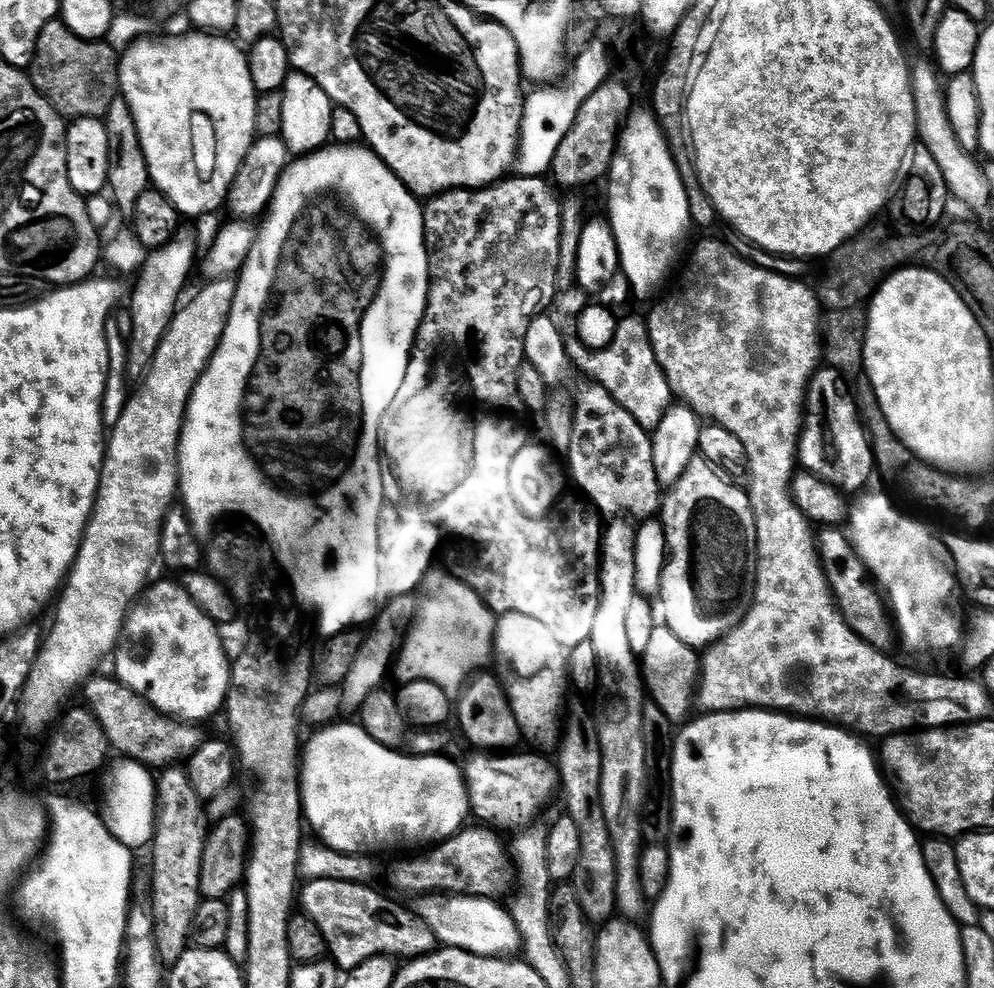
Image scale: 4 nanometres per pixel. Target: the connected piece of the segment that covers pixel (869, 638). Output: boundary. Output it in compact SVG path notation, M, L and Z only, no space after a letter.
M824 526L818 532L818 551L820 563L824 565L824 573L828 576L828 586L836 597L836 606L844 615L844 621L855 630L867 644L881 650L894 640L894 626L890 621L885 601L878 591L877 585L870 579L870 573L860 561L860 556L852 546L851 539L836 526Z

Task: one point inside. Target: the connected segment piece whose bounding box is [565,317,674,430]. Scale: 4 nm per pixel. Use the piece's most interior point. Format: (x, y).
(635, 379)

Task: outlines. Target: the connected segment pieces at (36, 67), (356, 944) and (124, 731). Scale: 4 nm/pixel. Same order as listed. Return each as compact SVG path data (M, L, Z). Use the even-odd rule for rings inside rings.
M57 18L38 34L30 65L32 85L69 121L99 120L108 115L111 103L121 95L120 56L99 40L83 40Z
M309 879L298 896L303 915L312 920L324 936L337 969L351 970L375 956L419 958L437 951L436 936L413 911L379 896L362 882Z
M101 674L93 675L91 678L84 681L82 691L84 691L83 703L86 705L89 712L94 714L94 718L102 726L102 730L106 734L109 745L113 749L116 748L121 753L121 757L127 758L130 761L136 761L137 764L145 765L152 770L163 770L169 766L179 765L181 762L187 761L196 753L196 749L202 743L202 735L195 723L179 722L168 716L163 716L151 704L145 703L140 696L135 696L127 686L120 683L119 680L111 675L100 676Z

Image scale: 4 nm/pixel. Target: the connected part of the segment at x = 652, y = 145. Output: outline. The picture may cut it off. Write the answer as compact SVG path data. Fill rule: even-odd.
M629 115L621 133L616 157L612 160L612 168L608 171L608 216L612 233L616 236L616 245L620 251L620 267L622 276L628 279L632 292L640 300L655 301L661 295L664 283L684 248L684 239L688 236L688 228L693 227L692 211L686 194L686 186L678 174L678 166L668 149L668 140L655 115Z

